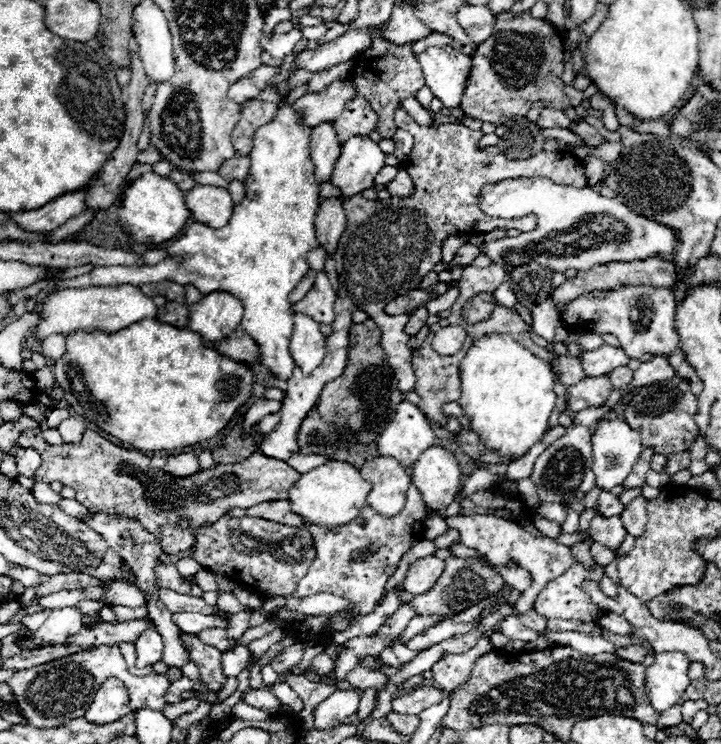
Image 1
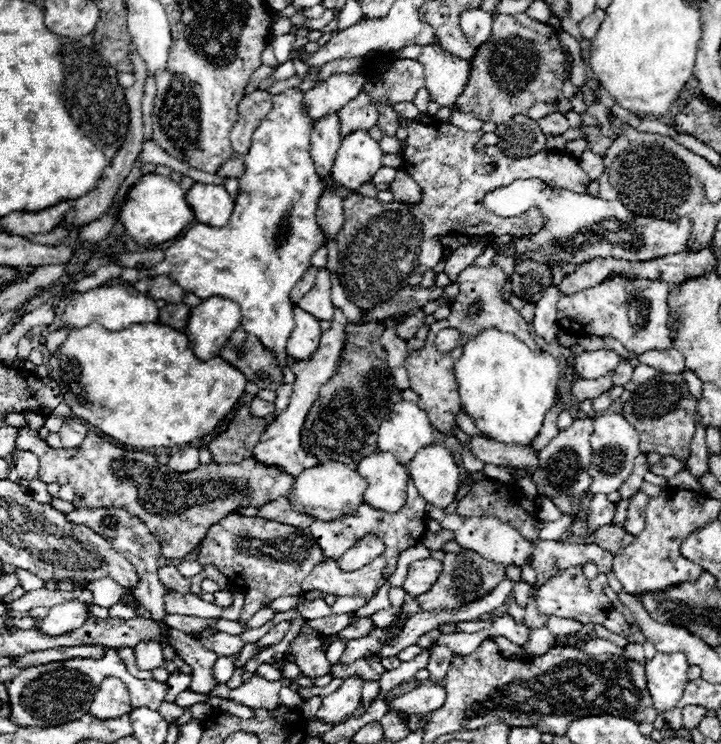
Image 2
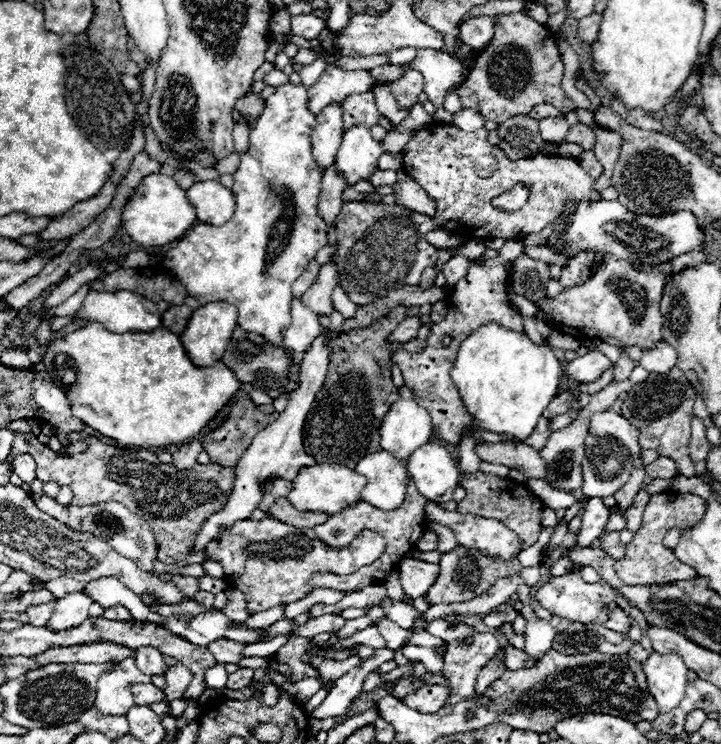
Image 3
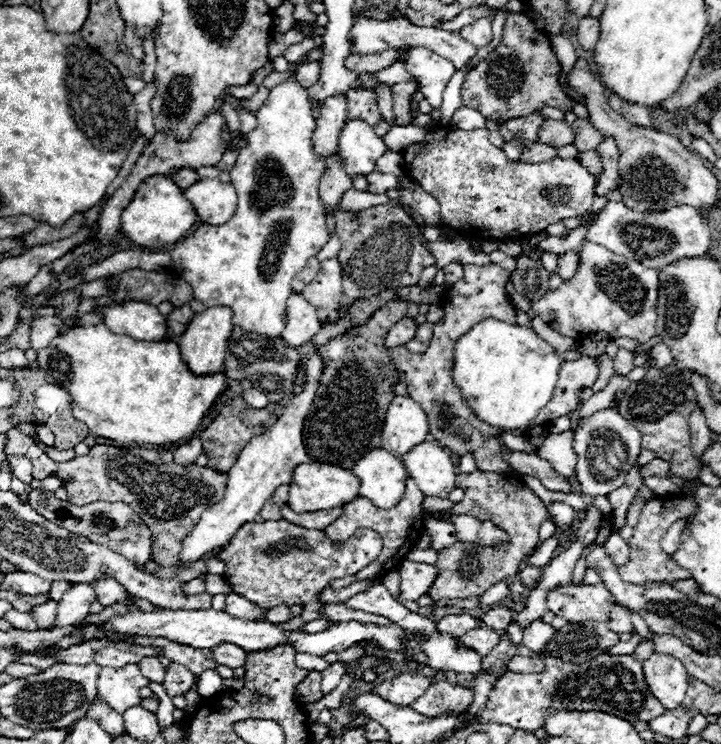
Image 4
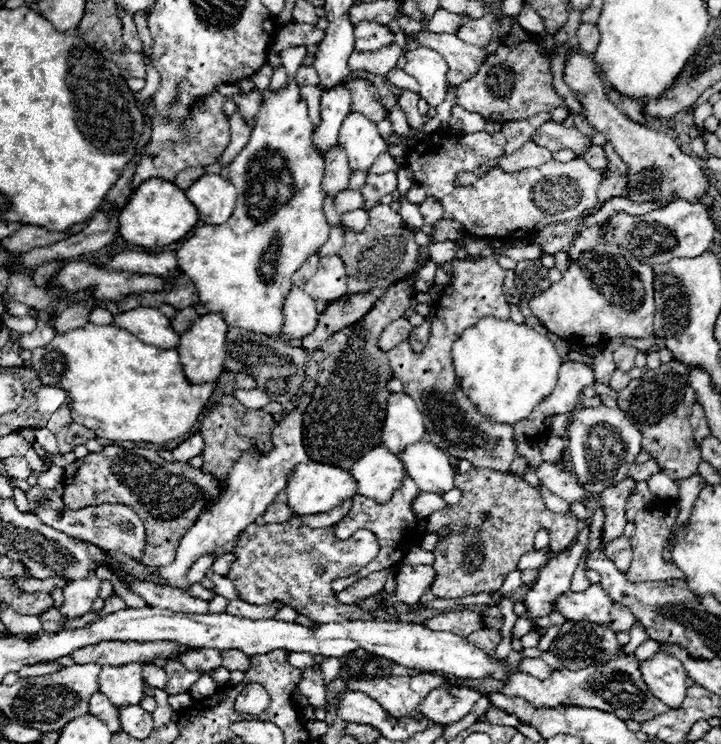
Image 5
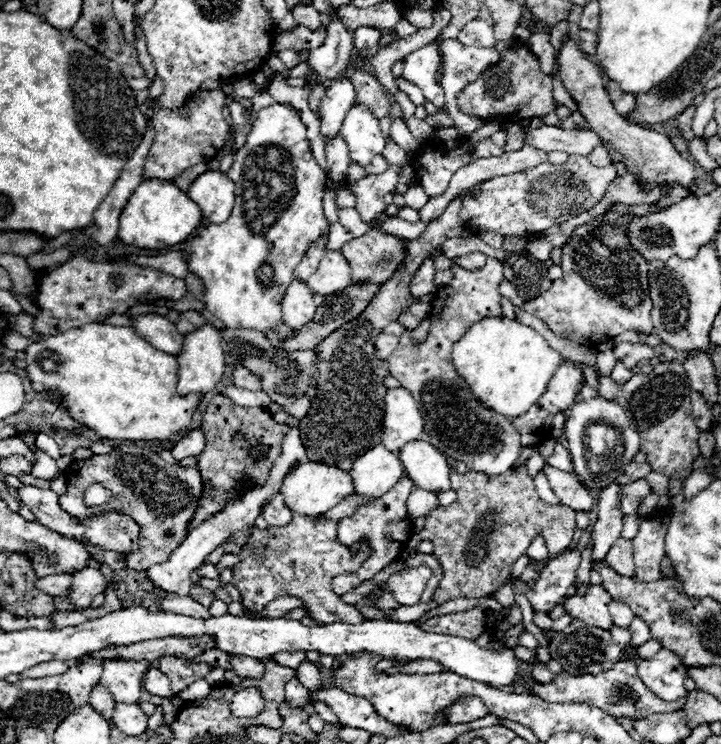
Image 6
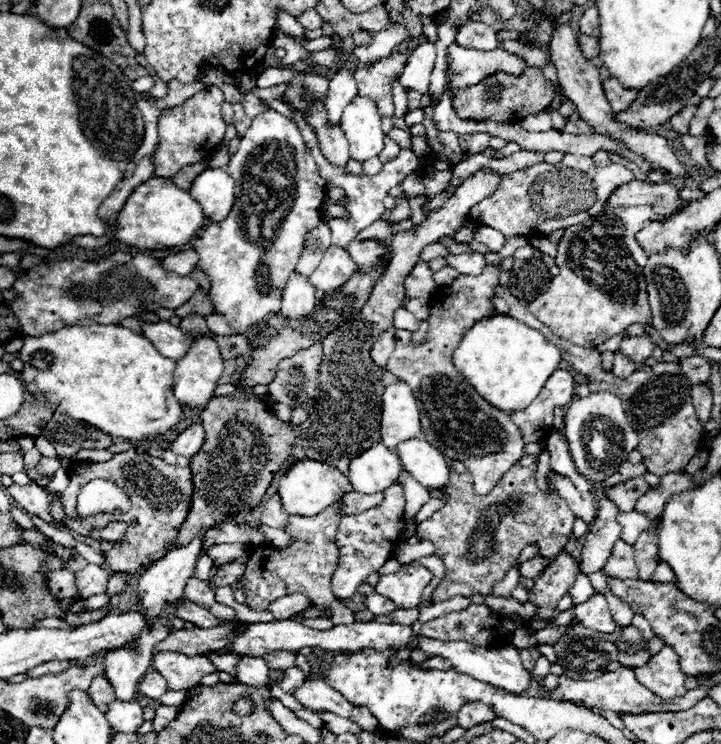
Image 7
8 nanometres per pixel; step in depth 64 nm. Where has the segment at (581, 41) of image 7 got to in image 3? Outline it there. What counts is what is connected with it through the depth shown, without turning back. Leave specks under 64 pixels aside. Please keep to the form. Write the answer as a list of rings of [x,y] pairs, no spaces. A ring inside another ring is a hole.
[[[598,12],[586,16],[586,18],[582,18],[582,20],[578,22],[578,36],[584,40],[584,44],[590,46],[590,44],[596,40],[600,22],[602,22],[602,14],[598,14]]]

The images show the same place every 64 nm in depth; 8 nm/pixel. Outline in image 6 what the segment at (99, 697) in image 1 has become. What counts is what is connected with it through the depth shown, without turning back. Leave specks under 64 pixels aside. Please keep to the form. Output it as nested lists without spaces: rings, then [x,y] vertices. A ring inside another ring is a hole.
[[[114,660],[102,664],[100,684],[112,694],[114,702],[120,704],[138,704],[142,694],[142,680],[150,662],[130,662],[130,660]]]

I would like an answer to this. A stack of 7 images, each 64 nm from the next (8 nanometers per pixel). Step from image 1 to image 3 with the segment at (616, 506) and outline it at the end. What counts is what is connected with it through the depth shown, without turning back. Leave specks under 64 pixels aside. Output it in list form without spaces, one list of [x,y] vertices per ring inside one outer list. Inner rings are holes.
[[[590,498],[582,514],[582,528],[580,528],[576,544],[590,546],[604,530],[608,518],[610,518],[610,508],[602,502],[602,498]]]

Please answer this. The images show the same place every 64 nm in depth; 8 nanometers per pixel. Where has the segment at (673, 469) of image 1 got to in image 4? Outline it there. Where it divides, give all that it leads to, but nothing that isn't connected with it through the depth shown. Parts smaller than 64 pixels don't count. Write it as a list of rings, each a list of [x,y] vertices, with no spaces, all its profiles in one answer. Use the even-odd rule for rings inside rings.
[[[654,458],[650,464],[642,466],[642,478],[648,478],[648,476],[668,476],[668,474],[670,474],[670,464],[660,460],[660,458]]]

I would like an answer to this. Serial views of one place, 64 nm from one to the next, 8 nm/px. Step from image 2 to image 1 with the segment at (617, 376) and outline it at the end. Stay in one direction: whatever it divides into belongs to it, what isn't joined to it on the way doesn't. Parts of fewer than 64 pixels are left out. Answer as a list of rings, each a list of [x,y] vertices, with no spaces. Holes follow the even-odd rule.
[[[622,366],[622,368],[616,368],[616,370],[608,372],[608,378],[610,378],[612,386],[616,390],[620,390],[620,388],[626,388],[632,382],[632,370],[628,366]]]

